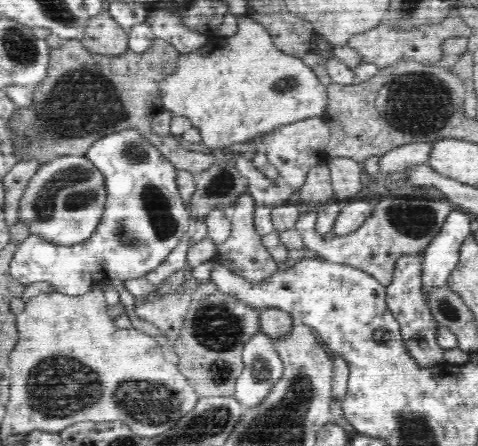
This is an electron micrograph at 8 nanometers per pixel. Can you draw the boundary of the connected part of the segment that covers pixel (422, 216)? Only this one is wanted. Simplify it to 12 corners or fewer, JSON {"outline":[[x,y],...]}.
{"outline":[[384,193],[352,233],[324,239],[316,209],[298,217],[305,247],[390,285],[422,256],[455,206]]}

